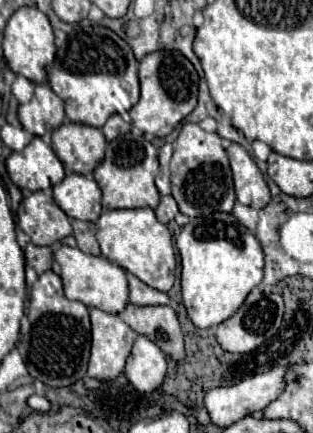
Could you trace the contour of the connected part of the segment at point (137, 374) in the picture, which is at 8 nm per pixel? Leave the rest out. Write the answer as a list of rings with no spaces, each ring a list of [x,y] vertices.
[[[139,335],[125,365],[125,375],[129,383],[141,393],[151,393],[163,383],[165,373],[167,357],[161,351],[161,347],[153,343],[149,337]]]

